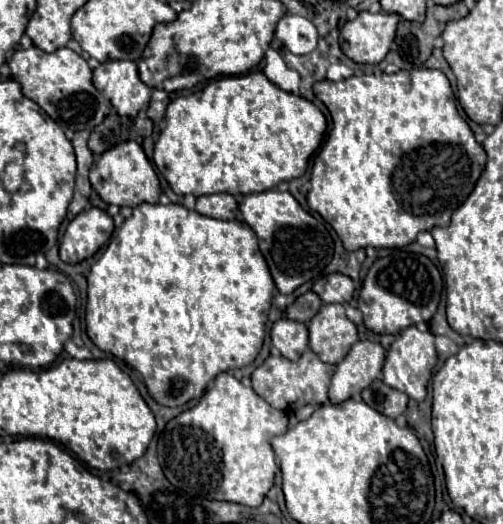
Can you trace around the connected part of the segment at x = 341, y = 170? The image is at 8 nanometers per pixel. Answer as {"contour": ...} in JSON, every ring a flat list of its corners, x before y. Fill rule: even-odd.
{"contour":[[421,66,410,70,400,70,394,72,394,74,352,76,352,78,340,80,340,82,320,80,320,82,314,84,314,94,328,108,328,112,332,116,332,130,330,130,322,150,314,160,315,164,310,178,310,192,308,192,308,206,314,212,318,210,318,214,336,230,336,234,340,236,340,240,342,240,342,244,348,252,358,250,358,248,366,248,366,246,372,246,372,248,402,248,402,246,408,246,410,242,414,242,418,232,432,230,434,226,448,226,452,212,474,190,474,184,480,178,484,164,486,164,486,152,474,140,474,134,472,134,470,126,466,124,466,120,460,118,460,114,456,110,456,100,454,100,450,82,440,70,430,70,430,68]]}

